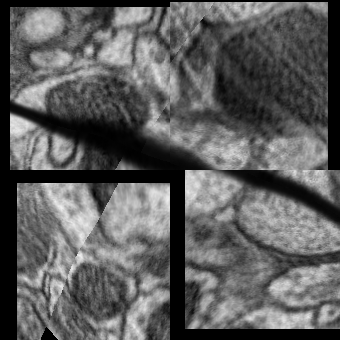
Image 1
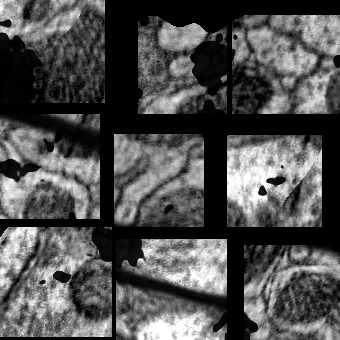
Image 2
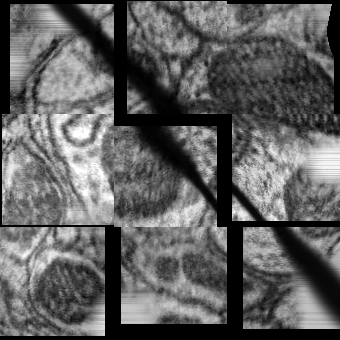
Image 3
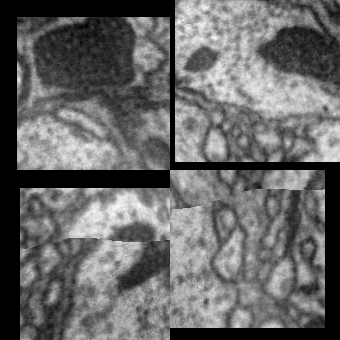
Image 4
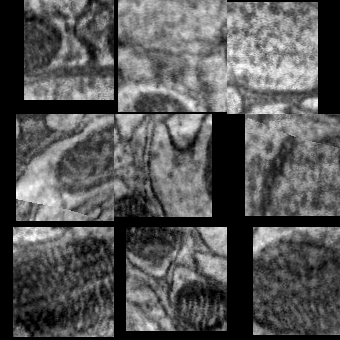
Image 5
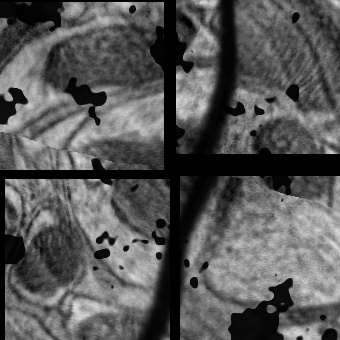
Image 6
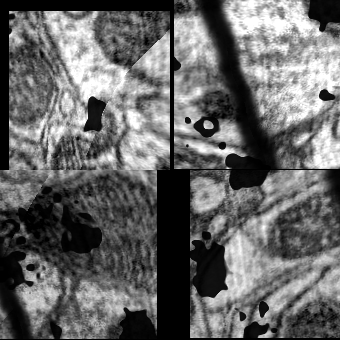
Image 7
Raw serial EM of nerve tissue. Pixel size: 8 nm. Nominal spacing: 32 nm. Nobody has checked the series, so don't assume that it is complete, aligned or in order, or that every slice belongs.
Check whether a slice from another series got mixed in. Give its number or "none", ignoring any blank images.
4

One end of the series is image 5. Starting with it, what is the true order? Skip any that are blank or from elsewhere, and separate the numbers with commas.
5, 6, 1, 7, 2, 3

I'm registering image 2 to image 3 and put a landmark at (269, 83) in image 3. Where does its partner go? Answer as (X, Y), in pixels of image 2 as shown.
(70, 56)

